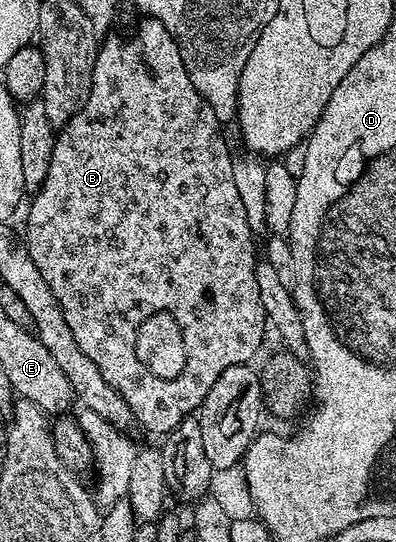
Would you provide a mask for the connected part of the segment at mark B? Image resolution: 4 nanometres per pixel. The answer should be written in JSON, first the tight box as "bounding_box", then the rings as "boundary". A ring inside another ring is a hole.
{"bounding_box":[22,17,266,437],"boundary":[[[144,17],[141,20],[128,36],[108,33],[99,40],[96,59],[93,61],[89,99],[76,115],[70,117],[67,124],[59,128],[50,157],[50,169],[46,169],[46,181],[31,196],[28,224],[24,231],[22,227],[22,238],[30,249],[30,258],[38,265],[43,280],[53,289],[79,348],[98,365],[106,381],[125,399],[126,405],[135,415],[135,422],[144,426],[150,434],[165,437],[183,419],[199,412],[202,401],[206,401],[206,393],[210,393],[214,381],[218,381],[218,377],[222,377],[222,373],[226,373],[230,365],[253,362],[256,350],[266,343],[266,332],[262,297],[258,297],[257,240],[246,219],[245,206],[238,197],[237,186],[234,185],[234,155],[228,152],[228,143],[220,132],[223,131],[222,124],[218,117],[214,117],[214,109],[210,109],[202,93],[194,89],[190,73],[186,73],[186,65],[182,65],[180,46],[166,29],[166,25],[162,25],[157,19]],[[156,307],[168,307],[168,311],[172,311],[172,315],[180,319],[180,327],[184,327],[184,343],[188,343],[188,367],[184,367],[184,375],[180,375],[176,383],[160,383],[160,379],[152,379],[152,375],[148,375],[148,371],[144,371],[144,367],[136,363],[136,355],[132,355],[132,335],[136,335],[136,323],[140,323],[140,319],[144,319],[148,311],[156,311]]]}

